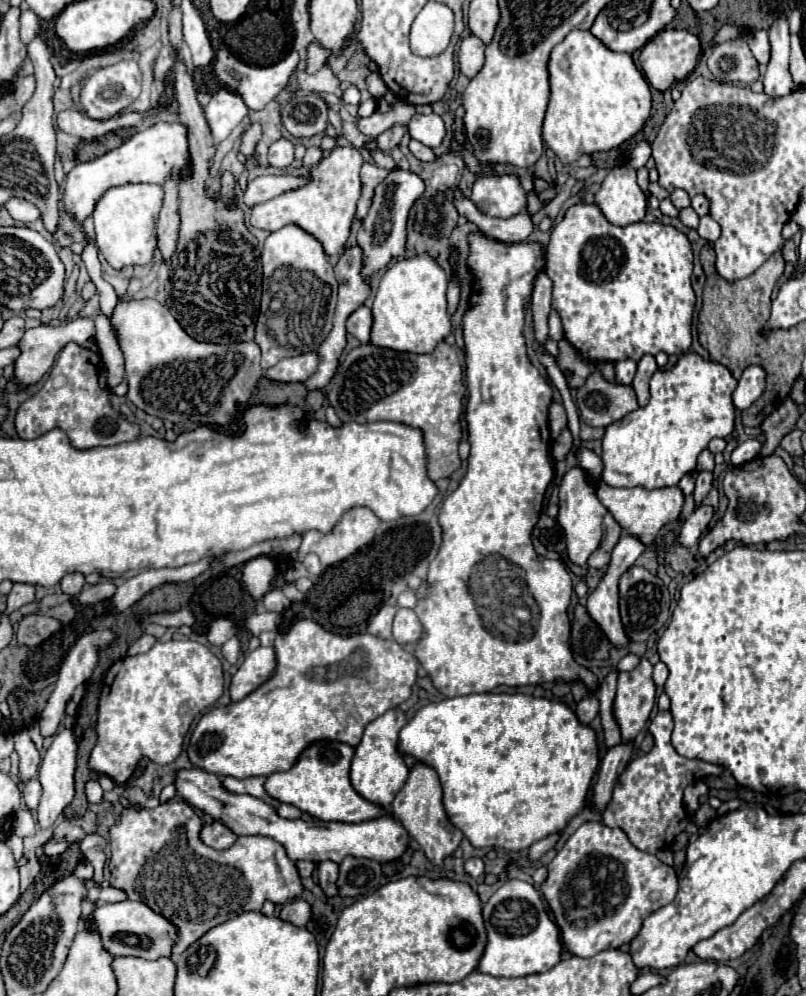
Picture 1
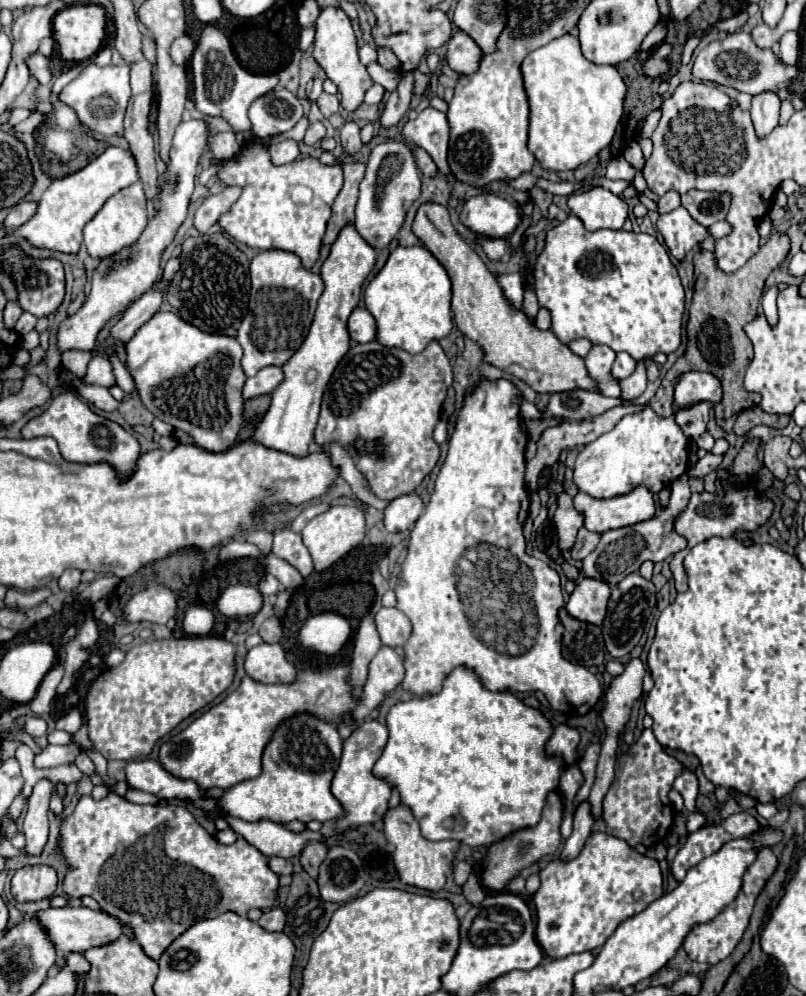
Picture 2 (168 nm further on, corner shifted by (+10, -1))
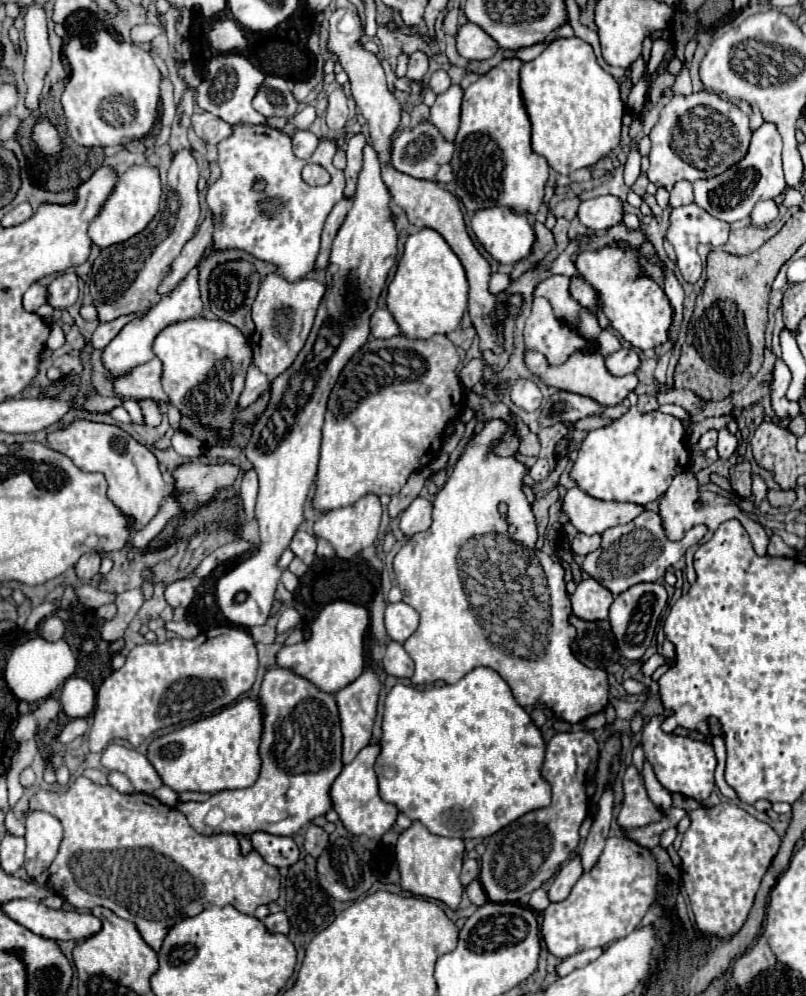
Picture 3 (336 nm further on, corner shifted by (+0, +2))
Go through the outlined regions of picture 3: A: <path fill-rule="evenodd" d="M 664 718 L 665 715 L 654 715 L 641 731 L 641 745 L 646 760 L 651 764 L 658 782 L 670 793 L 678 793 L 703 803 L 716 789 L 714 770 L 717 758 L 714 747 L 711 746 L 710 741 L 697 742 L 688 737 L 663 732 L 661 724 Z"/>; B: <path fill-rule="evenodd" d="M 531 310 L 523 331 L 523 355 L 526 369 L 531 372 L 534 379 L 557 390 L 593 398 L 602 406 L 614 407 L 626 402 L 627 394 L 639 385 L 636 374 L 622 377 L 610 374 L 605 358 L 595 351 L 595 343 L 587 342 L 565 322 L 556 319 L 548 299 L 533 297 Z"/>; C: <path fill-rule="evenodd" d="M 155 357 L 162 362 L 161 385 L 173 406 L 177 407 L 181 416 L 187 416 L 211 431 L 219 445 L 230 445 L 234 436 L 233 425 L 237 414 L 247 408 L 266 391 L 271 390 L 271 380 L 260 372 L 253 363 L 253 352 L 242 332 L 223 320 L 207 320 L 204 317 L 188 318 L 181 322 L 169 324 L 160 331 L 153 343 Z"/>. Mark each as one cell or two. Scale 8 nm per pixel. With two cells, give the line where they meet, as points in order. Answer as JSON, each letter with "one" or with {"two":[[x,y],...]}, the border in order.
{"A":"one","B":{"two":[[524,348],[543,352],[551,364],[561,363],[575,349],[594,351]]},"C":{"two":[[252,362],[247,367],[244,384],[237,399],[238,411]]}}

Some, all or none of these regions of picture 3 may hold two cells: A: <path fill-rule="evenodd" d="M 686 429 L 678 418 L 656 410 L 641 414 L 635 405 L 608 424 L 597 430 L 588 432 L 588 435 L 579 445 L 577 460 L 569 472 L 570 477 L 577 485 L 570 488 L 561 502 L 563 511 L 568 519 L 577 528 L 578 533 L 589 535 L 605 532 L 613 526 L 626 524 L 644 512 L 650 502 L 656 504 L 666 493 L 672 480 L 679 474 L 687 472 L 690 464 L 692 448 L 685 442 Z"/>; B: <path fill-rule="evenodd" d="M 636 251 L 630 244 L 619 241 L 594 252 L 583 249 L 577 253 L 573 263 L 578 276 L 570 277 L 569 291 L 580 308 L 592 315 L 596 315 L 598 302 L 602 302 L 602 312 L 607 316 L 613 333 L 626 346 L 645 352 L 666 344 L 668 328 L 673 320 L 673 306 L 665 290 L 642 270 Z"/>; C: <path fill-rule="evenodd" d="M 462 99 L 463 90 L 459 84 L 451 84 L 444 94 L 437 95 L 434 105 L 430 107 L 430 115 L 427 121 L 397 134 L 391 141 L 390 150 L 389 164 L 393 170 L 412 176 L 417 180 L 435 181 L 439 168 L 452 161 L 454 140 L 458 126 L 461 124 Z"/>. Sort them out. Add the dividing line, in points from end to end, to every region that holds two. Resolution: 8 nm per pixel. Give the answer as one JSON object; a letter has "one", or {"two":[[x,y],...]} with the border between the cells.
{"A":{"two":[[576,485],[599,499],[630,501],[647,507]]},"B":"one","C":{"two":[[427,122],[431,123],[447,141],[453,143]]}}

